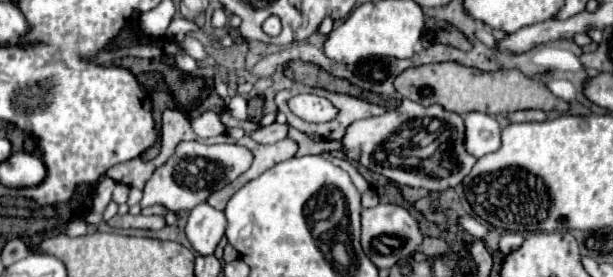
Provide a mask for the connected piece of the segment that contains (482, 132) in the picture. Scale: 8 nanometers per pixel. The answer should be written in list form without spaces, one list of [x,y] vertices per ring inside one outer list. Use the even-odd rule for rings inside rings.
[[[468,112],[464,116],[464,122],[466,122],[464,146],[472,156],[482,158],[502,146],[502,140],[500,140],[502,128],[498,120],[492,118],[490,114]]]

